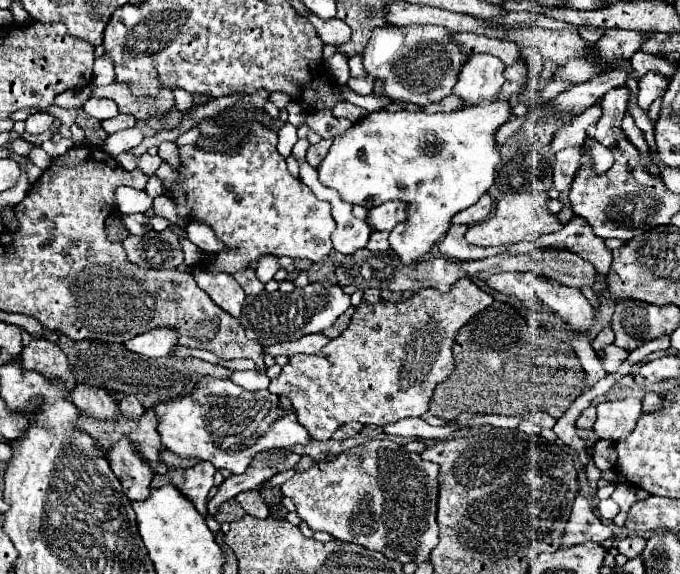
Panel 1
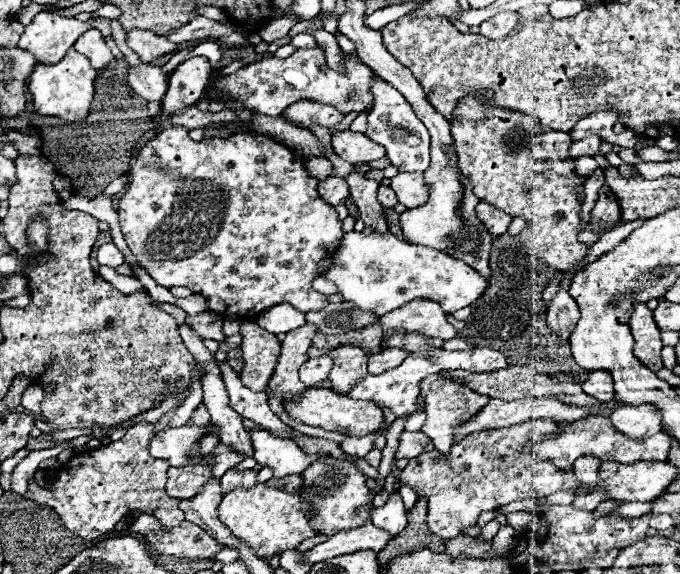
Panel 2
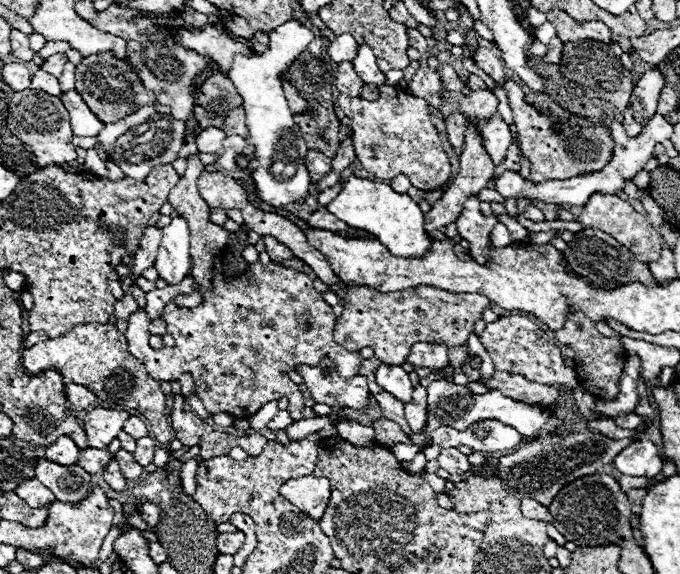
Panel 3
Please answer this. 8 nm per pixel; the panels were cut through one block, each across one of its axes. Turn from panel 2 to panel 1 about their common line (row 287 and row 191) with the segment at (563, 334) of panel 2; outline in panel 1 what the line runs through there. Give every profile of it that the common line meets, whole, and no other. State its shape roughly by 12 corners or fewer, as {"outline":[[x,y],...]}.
{"outline":[[580,148],[556,152],[554,188],[572,184],[580,168]]}

